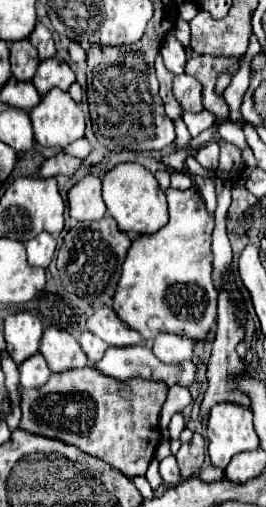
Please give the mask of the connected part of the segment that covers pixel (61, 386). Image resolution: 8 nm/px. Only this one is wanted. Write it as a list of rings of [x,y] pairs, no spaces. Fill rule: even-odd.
[[[95,367],[63,371],[51,375],[43,387],[21,387],[21,423],[19,429],[75,445],[81,451],[109,463],[125,477],[145,475],[147,463],[153,459],[159,445],[159,411],[167,397],[163,383],[145,379],[117,381],[105,377]]]

